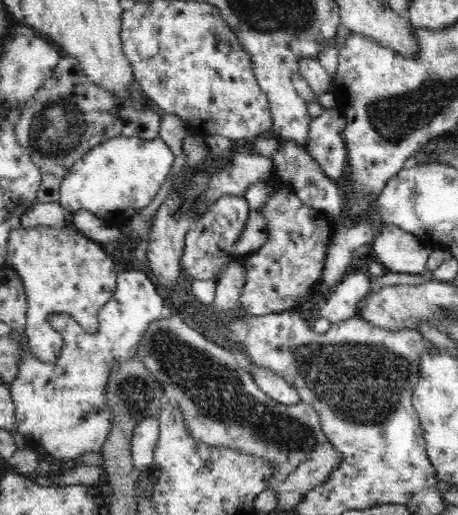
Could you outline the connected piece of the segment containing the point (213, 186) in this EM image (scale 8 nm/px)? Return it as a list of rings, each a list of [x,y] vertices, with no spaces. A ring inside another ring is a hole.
[[[235,153],[231,164],[223,170],[216,170],[209,179],[205,205],[212,207],[224,195],[244,197],[250,185],[270,180],[274,169],[270,158]]]

